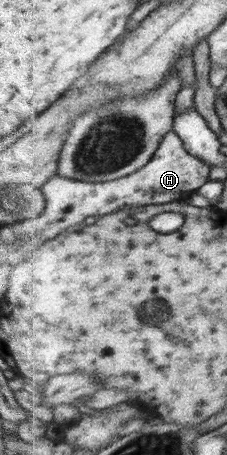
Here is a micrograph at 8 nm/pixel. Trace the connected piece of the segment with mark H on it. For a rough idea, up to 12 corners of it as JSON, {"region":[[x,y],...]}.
{"region":[[177,132],[139,172],[110,182],[57,174],[26,234],[53,240],[87,216],[200,192],[210,162]]}

